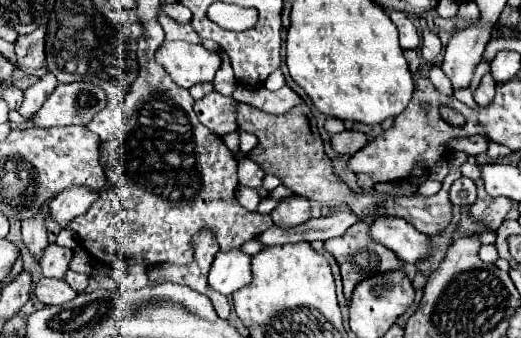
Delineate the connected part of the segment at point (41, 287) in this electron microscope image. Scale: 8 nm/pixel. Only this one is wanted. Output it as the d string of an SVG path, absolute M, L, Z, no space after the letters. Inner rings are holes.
M41 278L37 282L33 294L45 306L65 304L65 302L73 300L73 296L77 296L77 292L73 292L65 280L49 280L49 278Z

